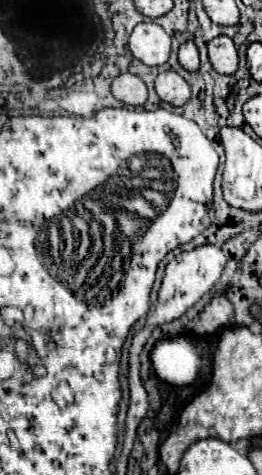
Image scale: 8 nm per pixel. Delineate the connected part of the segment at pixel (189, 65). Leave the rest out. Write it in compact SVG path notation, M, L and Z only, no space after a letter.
M187 41L179 47L179 63L187 71L197 71L199 69L199 51L193 41Z

